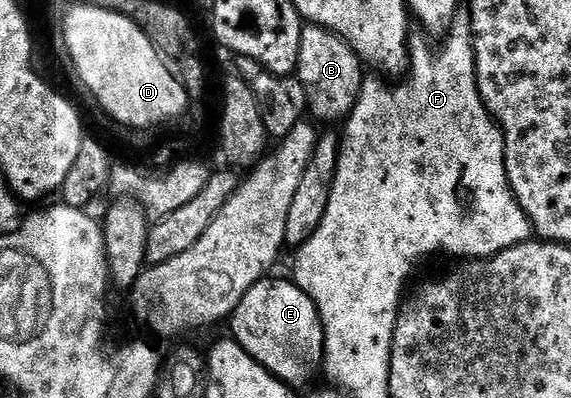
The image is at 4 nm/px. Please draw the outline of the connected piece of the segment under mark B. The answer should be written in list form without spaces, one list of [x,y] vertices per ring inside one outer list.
[[[304,24],[297,76],[299,82],[307,88],[309,113],[316,122],[342,122],[350,118],[356,103],[359,102],[359,93],[363,89],[363,69],[365,70],[364,62],[360,61],[348,41],[338,37],[333,30],[323,25]]]

